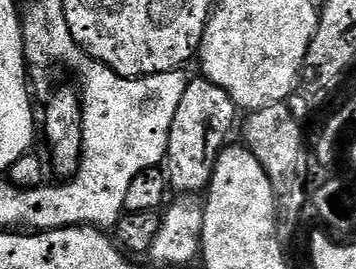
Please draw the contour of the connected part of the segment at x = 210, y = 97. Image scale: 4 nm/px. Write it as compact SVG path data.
M205 77L191 78L184 89L184 97L180 97L180 105L176 108L176 117L172 117L172 129L168 137L168 149L164 160L164 170L170 177L171 188L182 197L194 197L205 192L212 181L214 166L218 154L227 146L230 130L234 127L234 118L240 115L239 108L235 107L232 97L220 85Z

